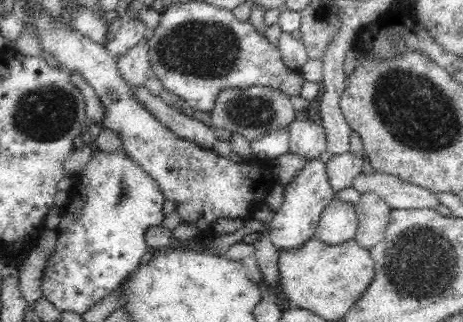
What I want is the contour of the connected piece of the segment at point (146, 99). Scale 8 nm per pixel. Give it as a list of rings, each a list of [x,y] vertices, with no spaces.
[[[145,87],[133,89],[136,99],[145,105],[167,128],[186,141],[198,145],[205,151],[212,151],[217,136],[212,127],[190,118],[168,106],[161,97],[151,95]]]

